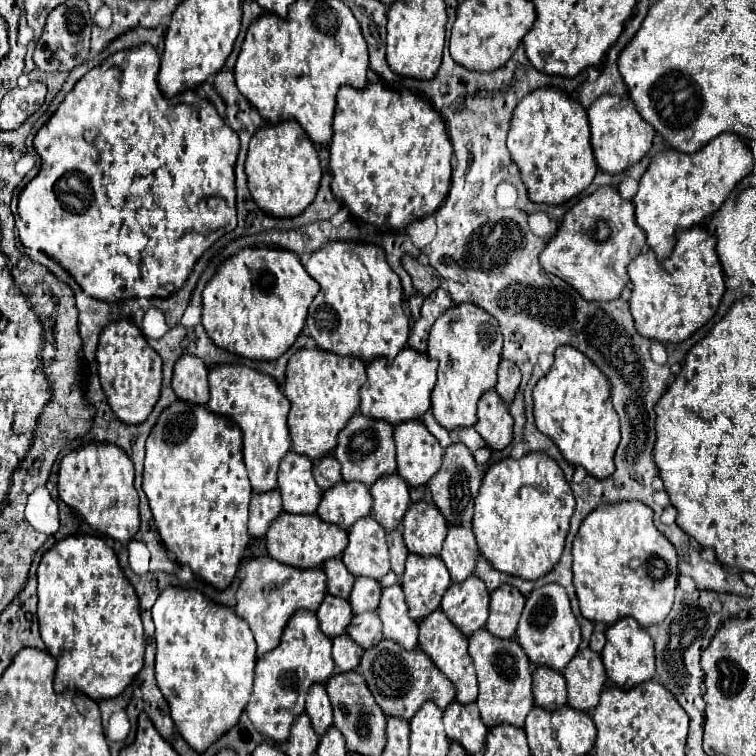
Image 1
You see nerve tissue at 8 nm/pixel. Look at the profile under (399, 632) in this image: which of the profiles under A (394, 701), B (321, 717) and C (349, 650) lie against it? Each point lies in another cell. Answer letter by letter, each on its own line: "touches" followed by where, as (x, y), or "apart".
A: touches (399, 644)
B: apart
C: apart

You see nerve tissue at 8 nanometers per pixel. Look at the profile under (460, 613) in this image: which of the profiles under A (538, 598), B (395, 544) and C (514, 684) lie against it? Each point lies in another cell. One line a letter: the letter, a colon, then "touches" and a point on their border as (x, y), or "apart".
A: apart
B: apart
C: touches (476, 631)

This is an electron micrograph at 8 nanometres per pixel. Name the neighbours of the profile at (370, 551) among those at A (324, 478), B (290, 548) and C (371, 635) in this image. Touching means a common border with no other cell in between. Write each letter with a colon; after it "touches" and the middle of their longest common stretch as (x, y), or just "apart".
A: apart
B: touches (346, 545)
C: apart

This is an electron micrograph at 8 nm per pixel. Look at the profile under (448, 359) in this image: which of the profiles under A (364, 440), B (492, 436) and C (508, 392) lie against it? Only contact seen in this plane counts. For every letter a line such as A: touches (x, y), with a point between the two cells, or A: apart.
A: apart
B: touches (476, 405)
C: touches (497, 373)

